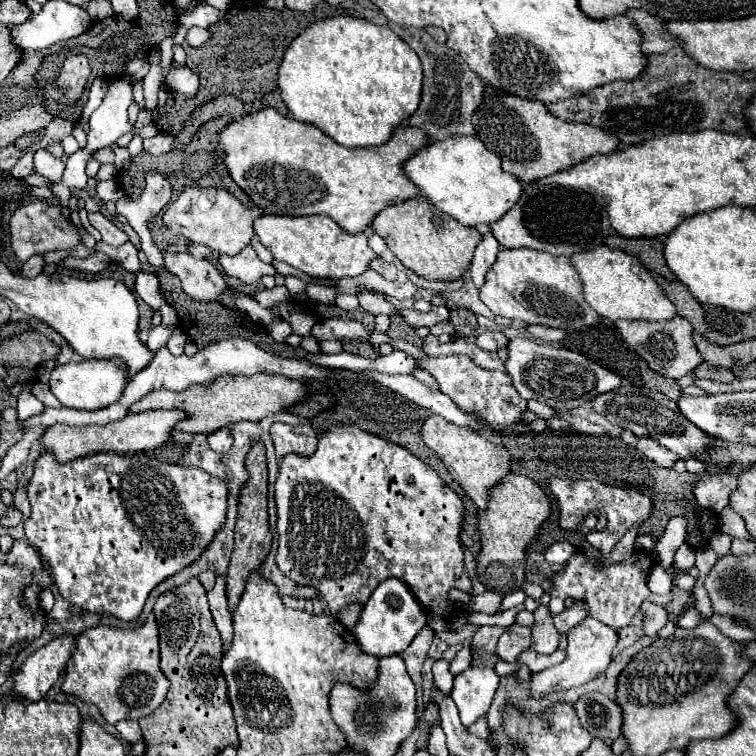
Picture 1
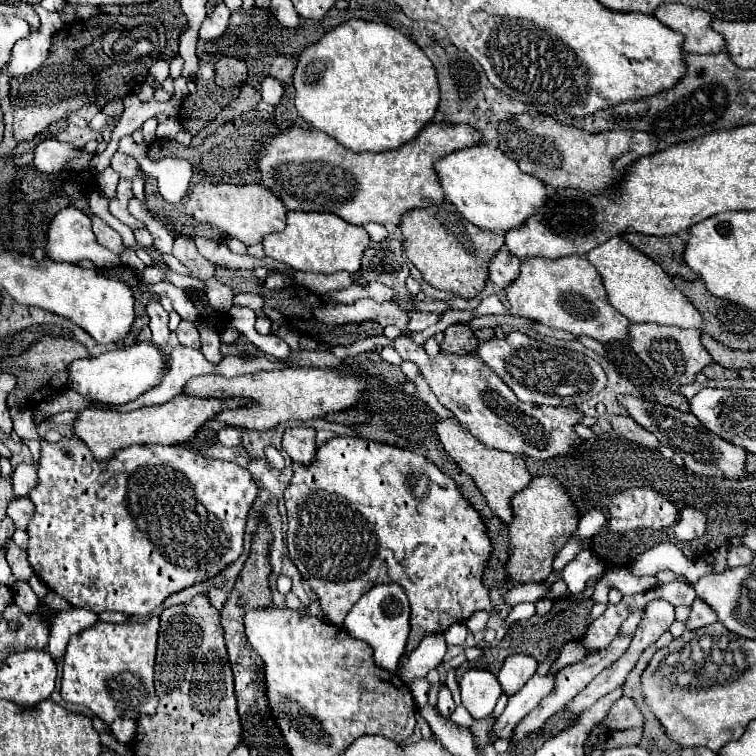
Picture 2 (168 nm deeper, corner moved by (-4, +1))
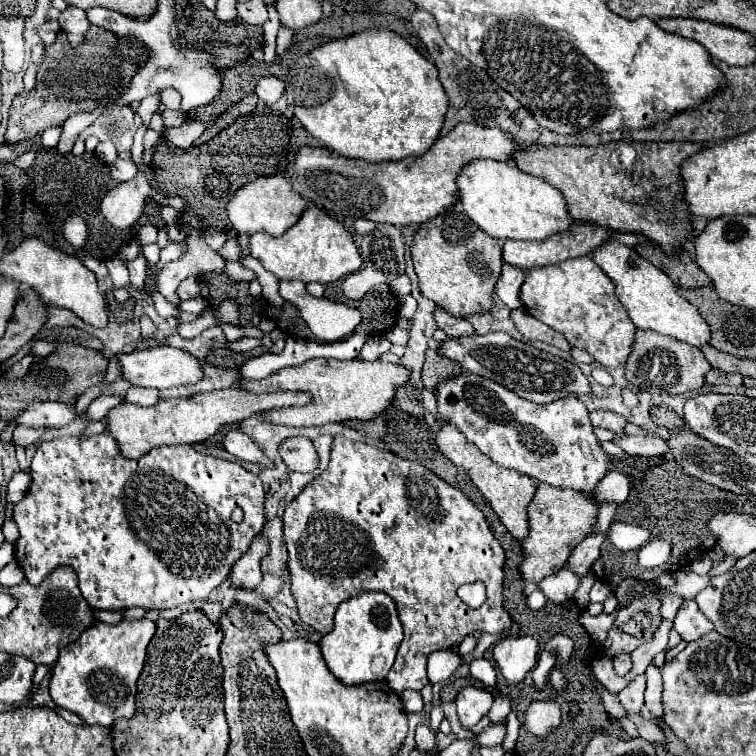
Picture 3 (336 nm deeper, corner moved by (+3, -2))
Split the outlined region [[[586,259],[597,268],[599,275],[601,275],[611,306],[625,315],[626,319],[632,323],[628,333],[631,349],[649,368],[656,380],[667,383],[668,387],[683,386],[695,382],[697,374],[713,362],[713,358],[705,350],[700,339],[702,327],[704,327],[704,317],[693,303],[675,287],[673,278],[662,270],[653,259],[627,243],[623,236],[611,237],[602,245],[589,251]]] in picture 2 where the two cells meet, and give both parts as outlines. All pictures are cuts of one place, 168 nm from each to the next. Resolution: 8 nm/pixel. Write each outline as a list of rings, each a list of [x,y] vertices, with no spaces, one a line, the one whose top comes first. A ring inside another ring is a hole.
[[[623,236],[611,237],[589,251],[586,259],[601,275],[611,306],[625,315],[630,323],[655,323],[691,330],[702,330],[704,327],[704,317],[701,312],[675,287],[673,278],[653,259],[627,243]]]
[[[631,324],[629,327],[631,349],[649,368],[659,382],[668,387],[688,385],[695,382],[696,376],[707,367],[713,358],[703,347],[700,335],[702,330],[681,329],[681,327],[648,324]]]

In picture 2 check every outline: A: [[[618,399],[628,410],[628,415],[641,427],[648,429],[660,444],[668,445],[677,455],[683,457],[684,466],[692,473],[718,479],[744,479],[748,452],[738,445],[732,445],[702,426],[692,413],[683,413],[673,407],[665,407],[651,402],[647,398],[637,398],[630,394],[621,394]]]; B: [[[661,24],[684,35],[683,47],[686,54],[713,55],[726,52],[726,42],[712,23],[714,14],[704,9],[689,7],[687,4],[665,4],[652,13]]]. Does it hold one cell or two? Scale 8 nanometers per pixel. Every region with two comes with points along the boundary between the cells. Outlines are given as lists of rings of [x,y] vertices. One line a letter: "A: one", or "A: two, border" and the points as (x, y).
A: one
B: one

